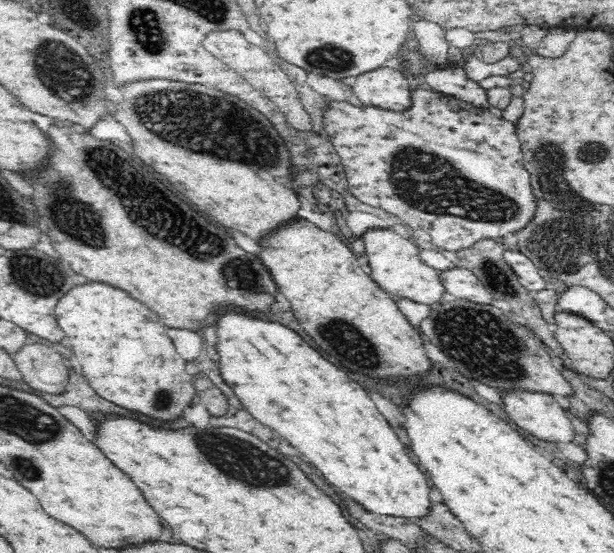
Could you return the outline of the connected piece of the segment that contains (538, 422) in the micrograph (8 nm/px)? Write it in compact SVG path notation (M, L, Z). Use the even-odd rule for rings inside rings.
M508 391L508 393L500 394L504 396L504 411L524 431L528 431L530 435L534 435L536 439L546 441L546 443L574 443L576 445L578 433L568 417L568 411L554 397L545 393L526 391Z

